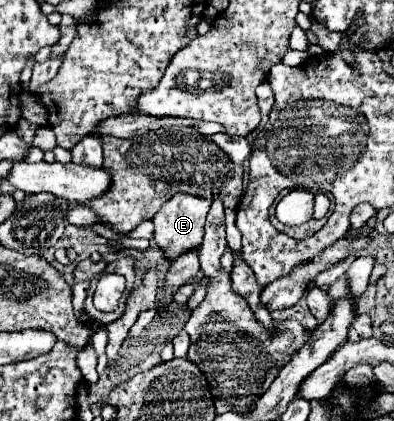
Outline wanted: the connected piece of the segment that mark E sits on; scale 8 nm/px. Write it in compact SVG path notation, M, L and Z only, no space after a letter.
M176 194L156 214L156 218L152 220L154 226L156 226L154 242L162 250L164 258L168 262L178 258L178 254L184 254L186 250L198 250L202 246L204 222L206 222L206 214L210 210L210 204L212 202L204 200L204 198L196 198L196 196L188 196L188 194Z

